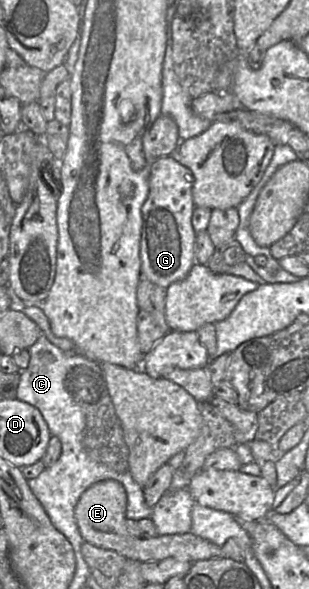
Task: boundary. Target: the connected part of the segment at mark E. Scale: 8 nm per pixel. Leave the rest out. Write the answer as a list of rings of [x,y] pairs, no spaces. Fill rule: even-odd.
[[[103,480],[91,485],[80,496],[74,510],[75,520],[84,542],[113,550],[127,559],[142,563],[175,558],[194,563],[216,557],[224,558],[222,548],[191,532],[167,534],[153,538],[132,536],[126,526],[127,495],[124,486],[116,480]]]

